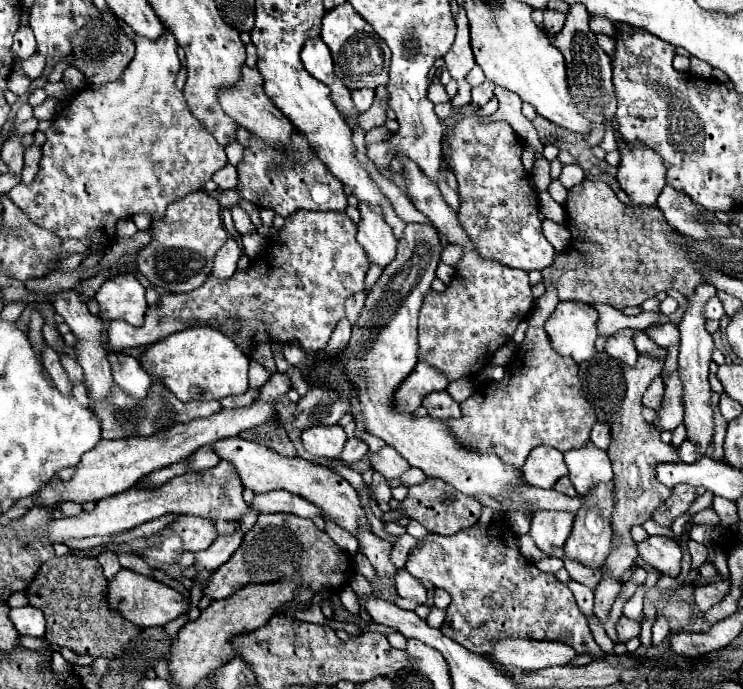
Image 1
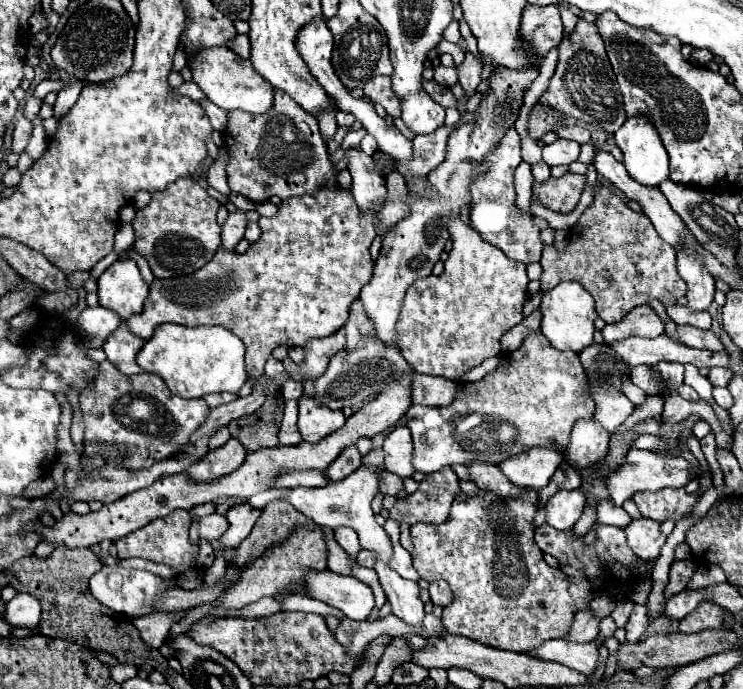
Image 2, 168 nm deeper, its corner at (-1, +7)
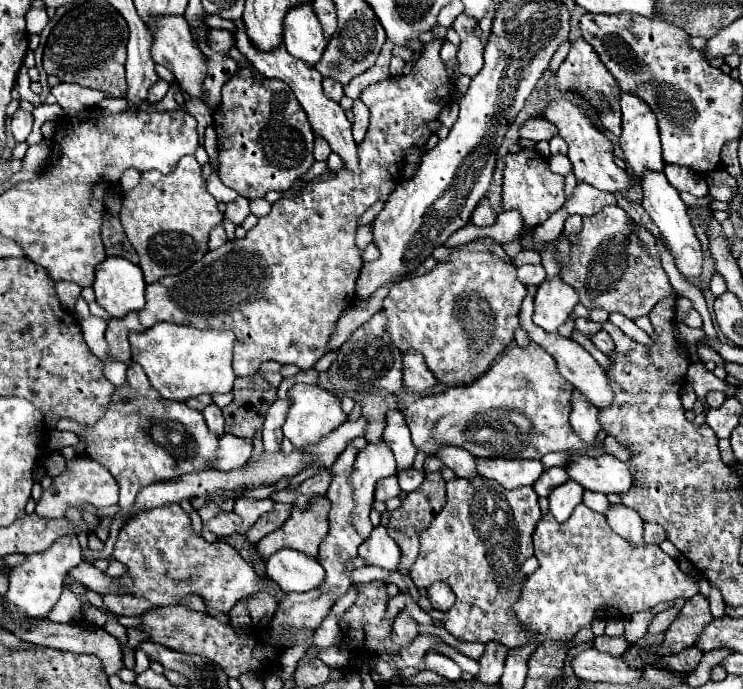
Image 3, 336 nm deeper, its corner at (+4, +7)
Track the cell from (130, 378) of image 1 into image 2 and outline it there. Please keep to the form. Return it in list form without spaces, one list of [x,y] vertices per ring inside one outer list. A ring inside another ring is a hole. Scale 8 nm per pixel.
[[[121,321],[121,325],[117,327],[117,331],[113,331],[109,335],[109,339],[103,343],[103,351],[107,355],[107,359],[125,375],[135,375],[141,373],[139,365],[135,363],[135,355],[137,351],[143,347],[145,339],[129,333],[129,327],[125,321]]]

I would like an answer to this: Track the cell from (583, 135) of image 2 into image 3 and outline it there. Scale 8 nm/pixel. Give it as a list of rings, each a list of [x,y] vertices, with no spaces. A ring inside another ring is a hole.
[[[544,117],[540,119],[532,119],[526,121],[520,129],[524,139],[532,139],[532,141],[550,141],[554,135],[558,135],[558,129],[554,129],[554,125],[550,125],[548,121],[544,121]]]

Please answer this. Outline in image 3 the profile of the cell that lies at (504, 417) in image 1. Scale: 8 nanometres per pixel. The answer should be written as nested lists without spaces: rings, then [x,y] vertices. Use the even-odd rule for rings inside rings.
[[[530,343],[526,349],[510,347],[506,349],[492,369],[488,369],[478,381],[472,385],[448,387],[442,393],[418,397],[410,403],[402,413],[412,433],[412,445],[426,455],[436,455],[436,451],[444,445],[462,447],[470,451],[474,457],[490,459],[490,457],[508,457],[508,459],[542,459],[550,451],[568,451],[568,449],[586,449],[580,445],[580,439],[570,429],[568,417],[572,411],[572,385],[560,377],[554,357],[544,351],[540,345]]]

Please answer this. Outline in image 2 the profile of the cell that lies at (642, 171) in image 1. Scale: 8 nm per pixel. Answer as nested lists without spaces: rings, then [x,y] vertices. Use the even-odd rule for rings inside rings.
[[[627,117],[615,133],[615,143],[623,151],[623,163],[635,181],[659,187],[661,181],[669,179],[669,155],[657,137],[657,129],[645,117]]]

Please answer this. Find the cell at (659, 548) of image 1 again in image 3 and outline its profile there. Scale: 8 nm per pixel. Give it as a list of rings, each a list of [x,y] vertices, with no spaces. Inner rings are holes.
[[[612,505],[606,511],[608,525],[614,533],[624,537],[632,545],[644,545],[644,521],[638,517],[636,511],[624,507],[624,505]]]

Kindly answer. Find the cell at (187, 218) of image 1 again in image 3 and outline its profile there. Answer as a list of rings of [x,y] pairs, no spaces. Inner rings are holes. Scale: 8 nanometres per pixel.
[[[194,155],[182,157],[170,175],[156,171],[142,173],[140,183],[124,195],[120,211],[122,227],[140,257],[140,269],[146,283],[176,275],[200,261],[208,251],[210,229],[222,219],[216,199],[208,193],[202,181],[202,169]]]

